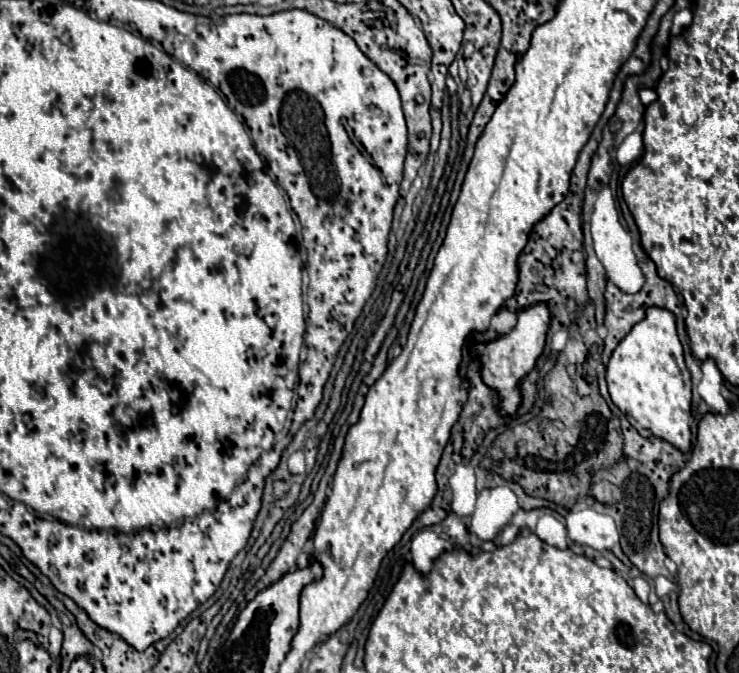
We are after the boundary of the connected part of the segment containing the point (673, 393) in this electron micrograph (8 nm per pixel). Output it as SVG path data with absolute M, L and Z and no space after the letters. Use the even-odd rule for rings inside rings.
M648 307L642 321L612 351L606 365L606 383L612 403L644 437L660 437L680 451L690 449L690 373L676 335L676 321L668 309Z

